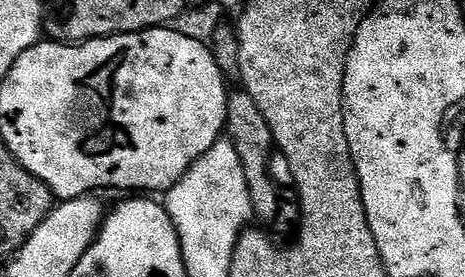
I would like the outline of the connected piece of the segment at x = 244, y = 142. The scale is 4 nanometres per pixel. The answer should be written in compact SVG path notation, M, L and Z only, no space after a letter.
M245 91L231 92L226 99L225 136L236 147L240 155L240 164L244 166L244 179L248 183L248 195L254 208L253 216L262 221L270 221L278 213L278 189L274 186L274 177L270 174L270 156L276 153L274 136L264 119L264 111L256 107L256 99Z

